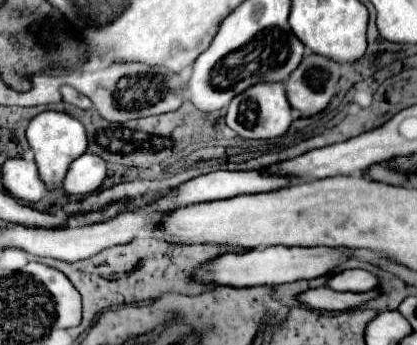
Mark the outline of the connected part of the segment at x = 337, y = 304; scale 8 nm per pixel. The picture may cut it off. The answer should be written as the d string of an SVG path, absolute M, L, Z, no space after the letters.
M315 288L315 290L305 290L303 294L297 296L297 300L313 310L347 310L361 306L365 300L373 298L377 290L369 290L365 294L355 294L355 292L335 292L329 288Z

